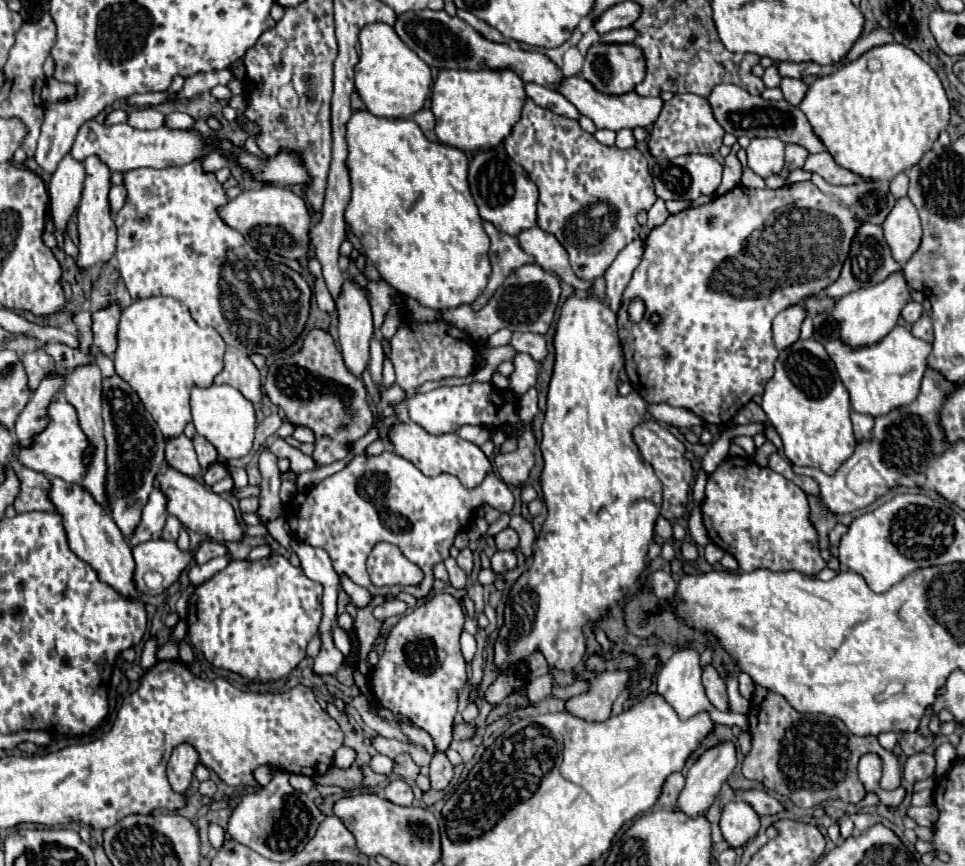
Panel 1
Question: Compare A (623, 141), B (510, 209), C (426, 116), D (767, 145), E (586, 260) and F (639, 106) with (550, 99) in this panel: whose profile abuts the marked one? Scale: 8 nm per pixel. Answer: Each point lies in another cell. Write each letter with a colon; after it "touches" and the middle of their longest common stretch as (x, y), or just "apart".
A: apart
B: apart
C: apart
D: apart
E: touches (550, 109)
F: touches (569, 101)

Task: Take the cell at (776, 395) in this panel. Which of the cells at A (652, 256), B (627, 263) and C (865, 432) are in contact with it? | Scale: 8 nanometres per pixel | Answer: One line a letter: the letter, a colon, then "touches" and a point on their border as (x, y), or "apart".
A: touches (772, 373)
B: apart
C: touches (852, 427)

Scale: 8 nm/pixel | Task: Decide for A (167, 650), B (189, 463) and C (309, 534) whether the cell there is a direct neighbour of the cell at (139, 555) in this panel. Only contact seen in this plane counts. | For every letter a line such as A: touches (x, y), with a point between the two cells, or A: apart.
A: apart
B: apart
C: apart

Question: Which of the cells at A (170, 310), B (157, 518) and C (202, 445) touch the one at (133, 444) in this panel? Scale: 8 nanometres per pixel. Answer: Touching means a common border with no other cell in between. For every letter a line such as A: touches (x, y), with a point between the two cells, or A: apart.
A: touches (143, 405)
B: touches (141, 512)
C: apart

